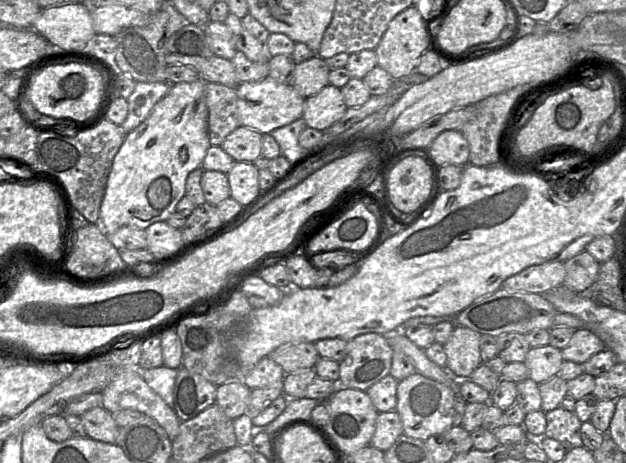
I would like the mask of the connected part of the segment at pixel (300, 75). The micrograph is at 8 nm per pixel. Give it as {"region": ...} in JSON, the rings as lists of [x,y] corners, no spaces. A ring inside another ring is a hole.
{"region":[[[315,55],[296,64],[292,85],[303,97],[308,98],[329,84],[330,70],[326,60]]]}

